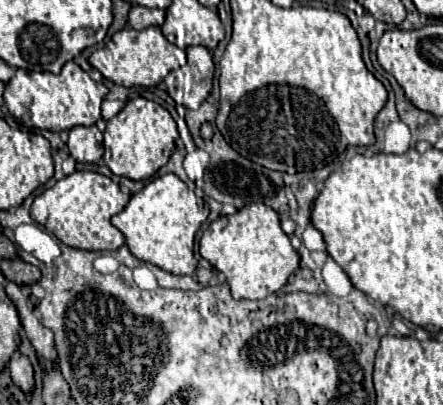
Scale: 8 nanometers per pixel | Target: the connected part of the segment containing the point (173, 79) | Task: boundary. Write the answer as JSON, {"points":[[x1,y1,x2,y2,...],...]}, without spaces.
{"points":[[200,45,186,49,186,55,188,62,164,79,166,91,177,105,198,109,212,91,214,61,208,49,202,49]]}

